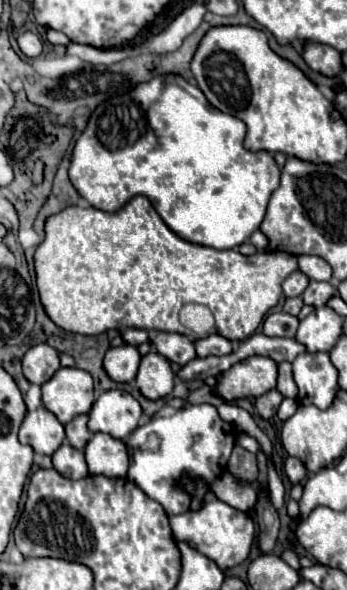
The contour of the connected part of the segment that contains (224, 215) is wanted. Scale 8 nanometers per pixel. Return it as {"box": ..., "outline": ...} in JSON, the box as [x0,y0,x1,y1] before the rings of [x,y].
{"box":[70,75,280,249],"outline":[[[158,75],[154,77],[152,81],[148,83],[142,83],[138,87],[134,87],[128,97],[118,97],[116,101],[110,101],[110,103],[102,103],[91,114],[88,127],[84,129],[84,133],[80,135],[80,139],[76,141],[76,147],[74,147],[74,155],[72,155],[72,165],[70,165],[70,181],[72,185],[76,187],[76,191],[96,209],[100,211],[108,211],[108,213],[114,213],[118,209],[122,209],[132,197],[136,195],[144,195],[152,201],[154,209],[158,211],[158,215],[162,217],[162,221],[174,231],[178,233],[182,239],[190,241],[190,243],[196,243],[196,245],[206,245],[206,247],[212,247],[212,249],[236,249],[240,247],[244,241],[250,239],[250,235],[260,229],[260,223],[266,215],[266,207],[268,207],[268,199],[272,195],[272,191],[276,189],[276,185],[280,183],[280,169],[276,165],[276,161],[272,159],[270,153],[266,151],[258,151],[258,153],[252,153],[252,151],[246,151],[244,149],[244,135],[246,135],[246,125],[244,121],[240,121],[238,117],[232,117],[232,115],[226,115],[226,113],[220,113],[218,109],[214,109],[204,93],[190,85],[186,79],[178,77],[178,75]]]}

